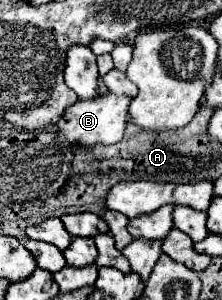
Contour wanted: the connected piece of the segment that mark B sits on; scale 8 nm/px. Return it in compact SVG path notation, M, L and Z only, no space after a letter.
M111 91L91 97L91 99L77 99L71 107L65 109L63 117L59 119L57 127L59 131L65 135L65 139L69 143L77 143L77 145L113 145L119 143L123 139L123 131L125 131L125 123L129 119L129 103L131 97L129 95L115 95Z

